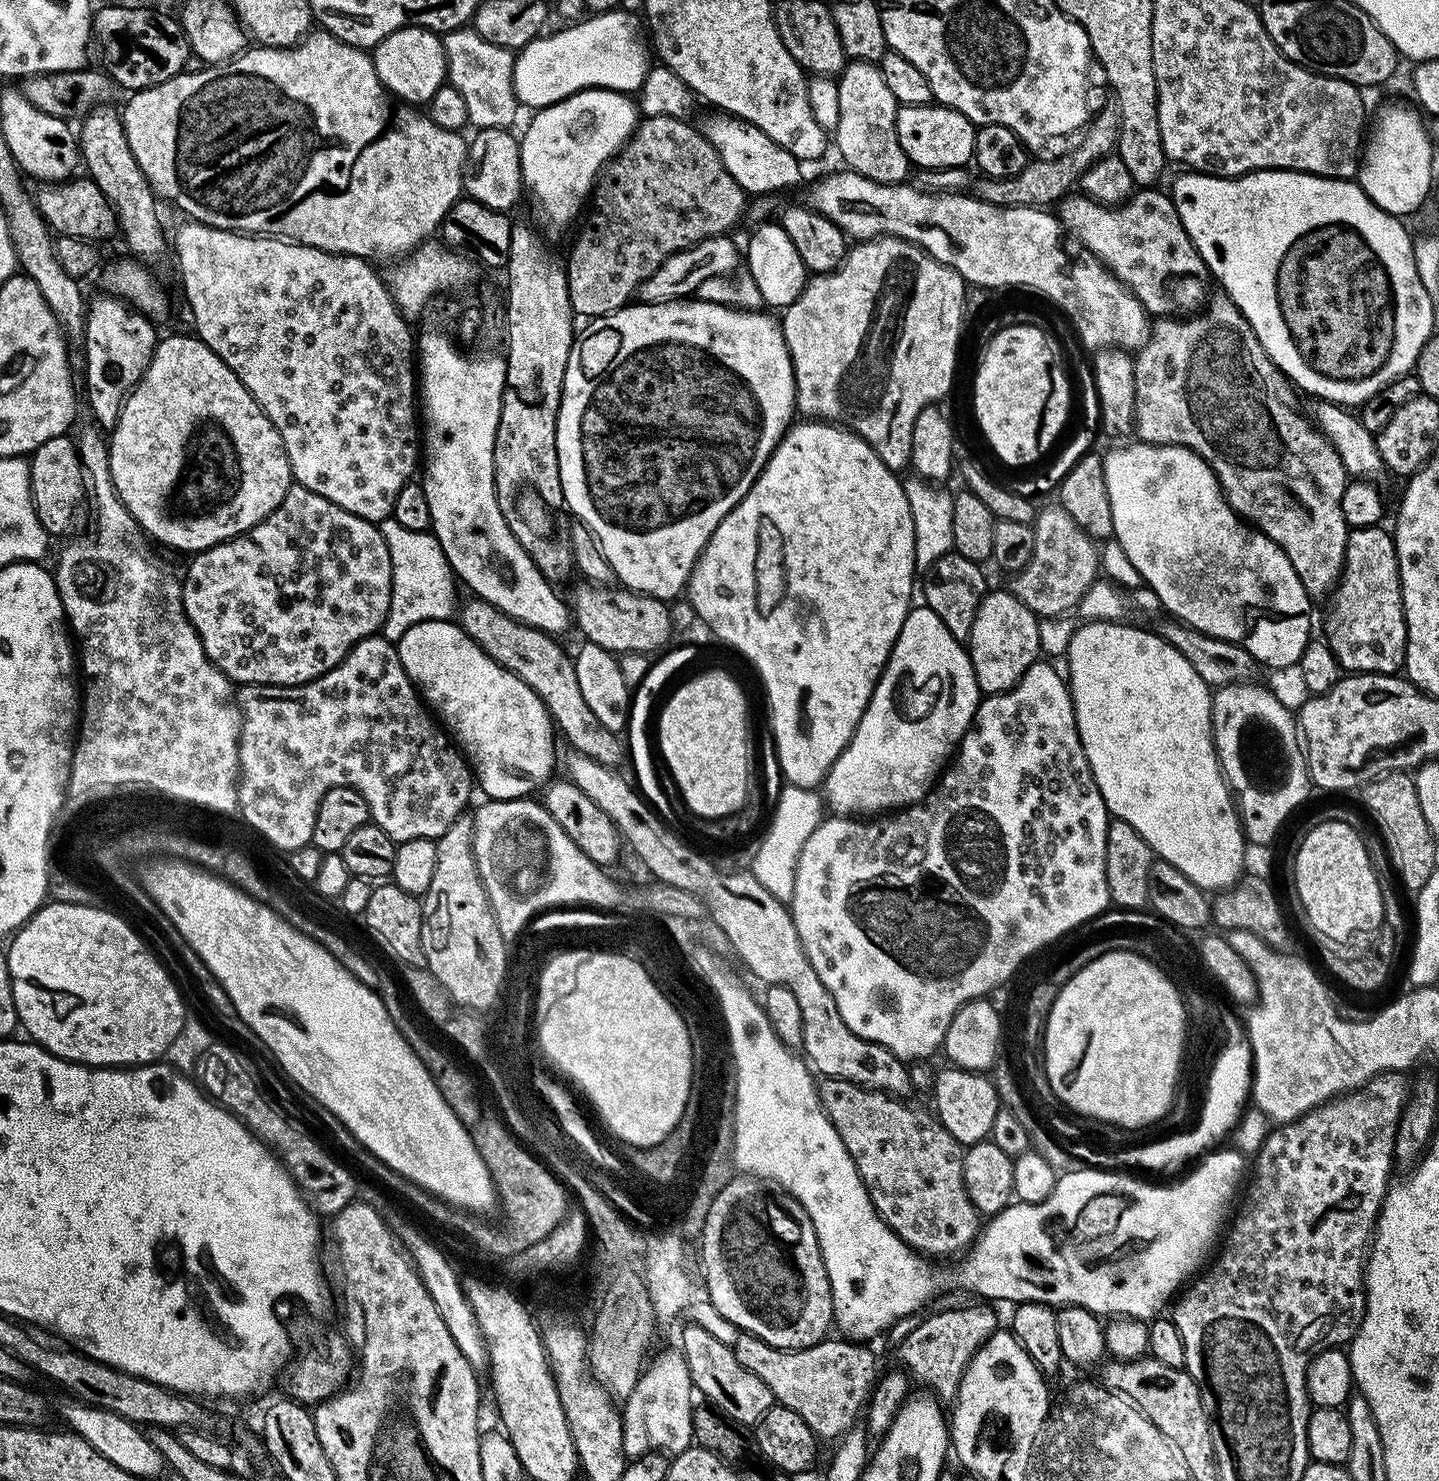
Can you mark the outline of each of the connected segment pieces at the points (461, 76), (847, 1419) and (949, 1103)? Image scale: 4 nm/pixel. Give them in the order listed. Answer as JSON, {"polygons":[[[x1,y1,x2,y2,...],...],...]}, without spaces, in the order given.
{"polygons":[[[463,28,443,35,444,57,447,59,448,82,466,100,469,125,475,129,507,128,516,118,519,103,513,94,513,62,515,55,508,48,486,42,475,29]],[[740,1334,730,1347,734,1358,738,1358,750,1374,758,1374,758,1378,770,1386,775,1403,794,1410,794,1414,798,1414,798,1418,802,1418,821,1441,836,1442,857,1423,872,1395,878,1371,876,1356,868,1346,861,1346,848,1338,832,1339,825,1338,809,1348,793,1350,775,1348,756,1336]],[[955,1066,947,1067,944,1069,941,1067,937,1071,936,1085,930,1091,933,1097,936,1096,935,1119,963,1146,989,1139,995,1115,1002,1109,995,1083,987,1075,968,1072]]]}

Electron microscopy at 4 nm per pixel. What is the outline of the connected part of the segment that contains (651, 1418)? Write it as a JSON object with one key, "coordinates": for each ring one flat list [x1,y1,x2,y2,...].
{"coordinates":[[672,1348,658,1353,652,1365,650,1360,637,1378,633,1392,623,1401,624,1455,628,1458,644,1456,647,1452,679,1454,693,1447,694,1385,684,1353]]}

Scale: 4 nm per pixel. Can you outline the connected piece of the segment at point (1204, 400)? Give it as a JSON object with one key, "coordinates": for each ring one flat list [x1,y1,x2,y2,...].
{"coordinates":[[1223,294,1214,296,1207,301,1202,314,1193,315,1191,318,1157,319,1148,339,1144,341,1143,348,1135,353,1135,435,1146,444,1173,444,1179,448,1189,448,1191,452,1197,452,1214,470,1220,483,1220,489,1223,490,1224,497,1228,499,1228,505,1233,508,1236,515,1255,525,1259,531,1270,537,1284,551,1286,558,1290,558,1290,566,1294,566,1294,570,1300,575,1300,581,1306,594,1313,598,1327,597,1336,587,1340,571,1344,569,1344,555,1350,529,1342,514,1342,494,1349,486,1350,477,1347,470,1344,469,1342,458,1334,450,1332,443,1321,434,1319,428,1314,426,1313,421,1309,417,1307,420,1294,405,1284,401,1292,396,1293,389,1290,387,1290,381,1287,376,1276,369,1274,362,1266,354,1266,350,1262,350,1262,342,1258,342,1248,319,1240,313,1238,306,1234,306,1230,297]]}

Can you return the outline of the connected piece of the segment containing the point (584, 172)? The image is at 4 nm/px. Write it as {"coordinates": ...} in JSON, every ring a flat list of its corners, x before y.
{"coordinates":[[588,88,585,92,574,94,570,98,566,98,557,104,551,104,545,108,539,109,535,113,536,116,528,124,524,136,519,137,520,142,520,165,522,166,522,178,524,179,524,188,530,195,536,199,536,204,540,207,540,216,552,228,564,228,576,215,580,212,580,207,585,207,586,201,592,195,592,189,595,188,597,179,601,172,604,171,604,165,623,148,624,143,632,137,638,123,638,115,636,116,636,108,632,105,633,97,623,92,612,92,609,88]]}

